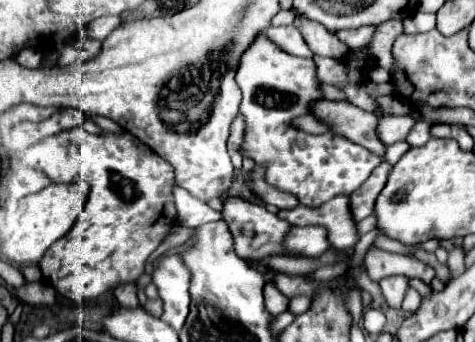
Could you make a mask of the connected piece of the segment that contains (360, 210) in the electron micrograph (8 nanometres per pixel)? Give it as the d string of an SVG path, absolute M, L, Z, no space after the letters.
M381 164L377 170L371 172L371 176L365 180L365 184L357 192L353 192L351 212L353 212L355 220L363 220L363 218L367 218L375 212L375 202L377 202L377 196L381 194L381 190L387 184L389 170L391 170L391 166Z

